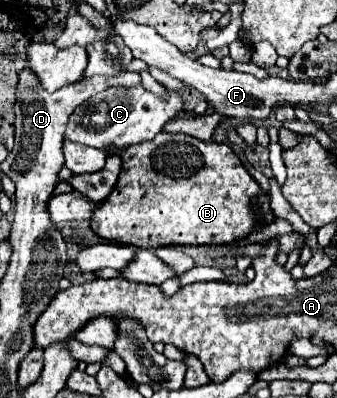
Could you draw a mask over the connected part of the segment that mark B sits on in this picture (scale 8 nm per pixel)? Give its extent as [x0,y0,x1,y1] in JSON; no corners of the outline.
[90,133,272,249]

